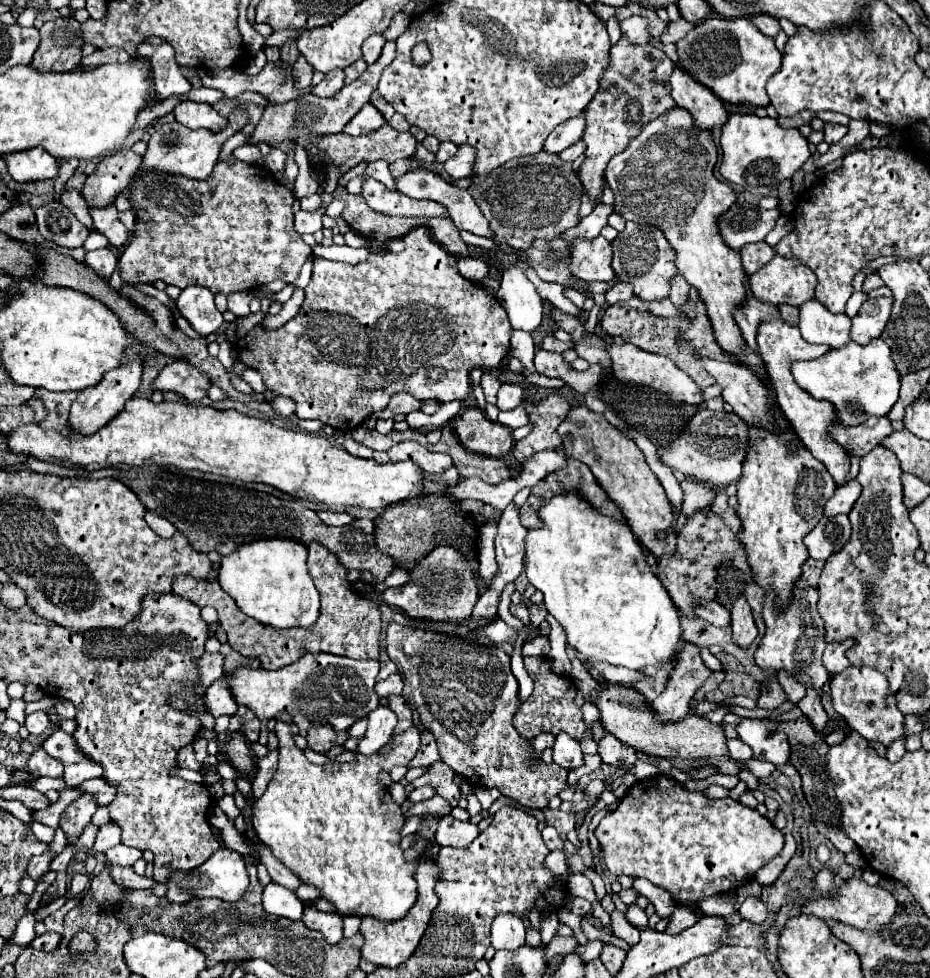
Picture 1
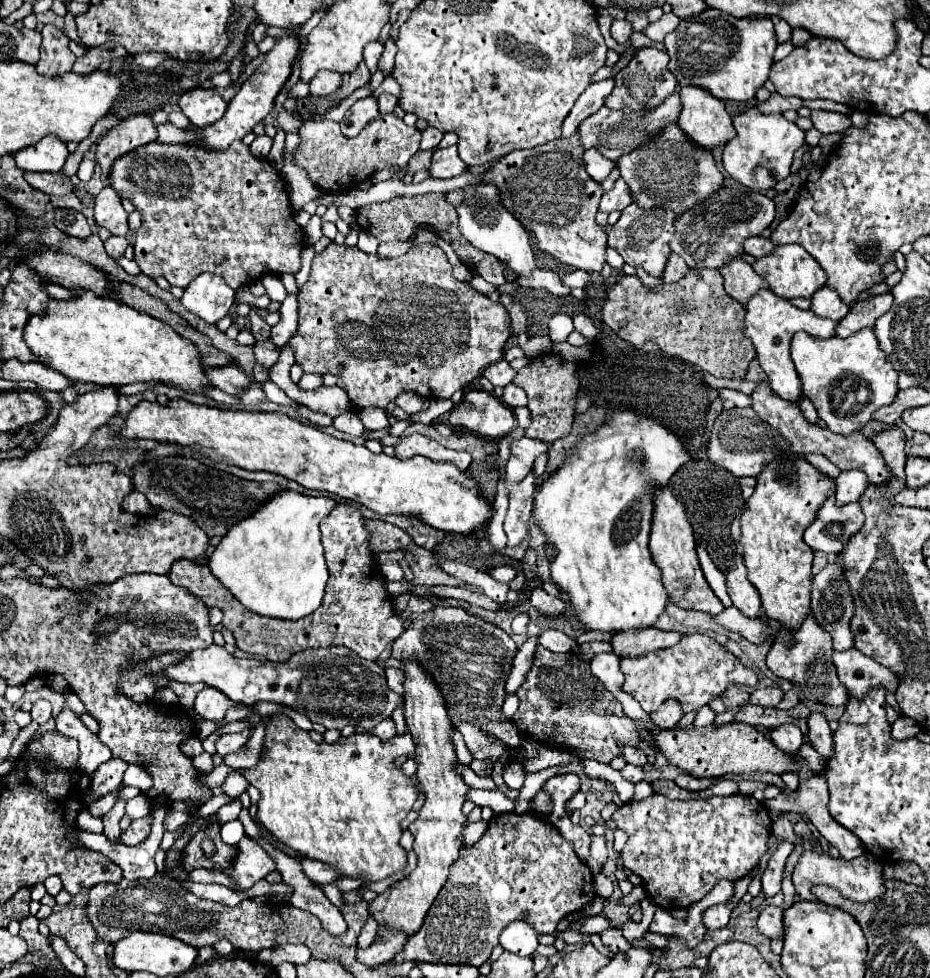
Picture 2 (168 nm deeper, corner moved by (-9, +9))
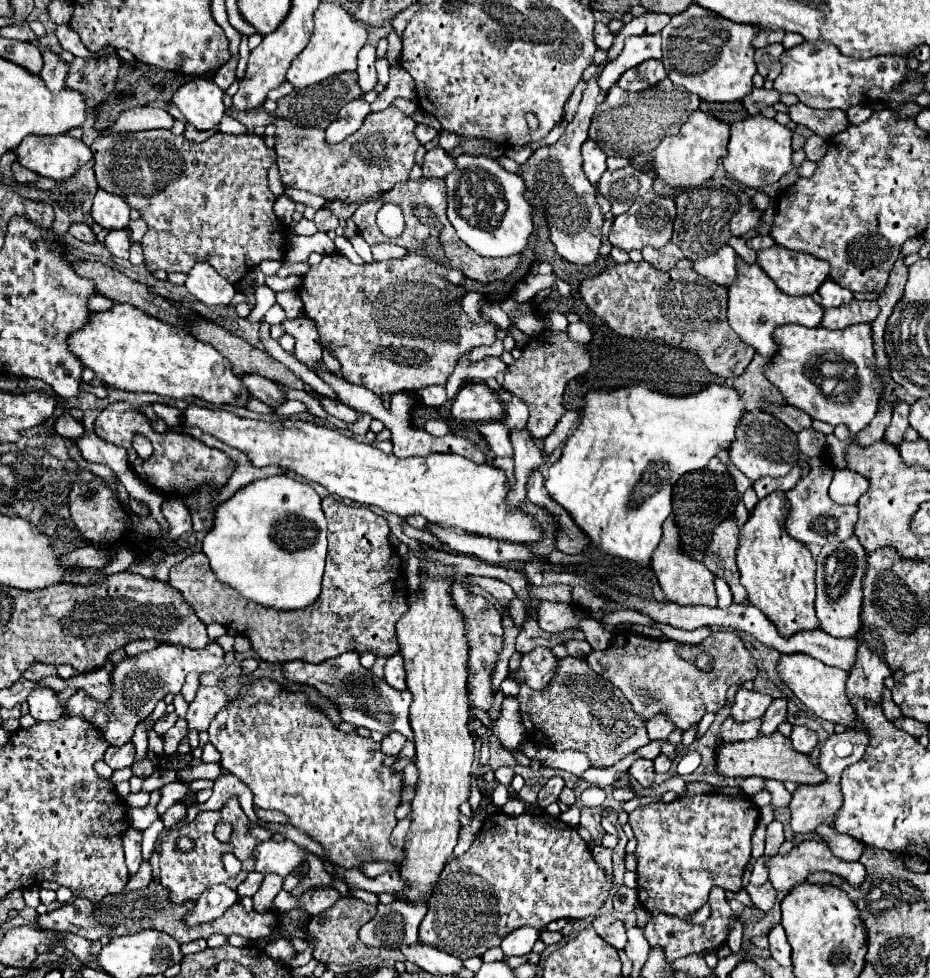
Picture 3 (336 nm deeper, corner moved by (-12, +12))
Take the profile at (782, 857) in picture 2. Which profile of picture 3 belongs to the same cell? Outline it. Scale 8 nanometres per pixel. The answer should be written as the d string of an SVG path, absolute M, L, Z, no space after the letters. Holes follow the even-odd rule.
M766 882L762 886L746 886L746 892L750 894L754 906L760 908L762 912L768 912L776 902L776 890L770 882Z

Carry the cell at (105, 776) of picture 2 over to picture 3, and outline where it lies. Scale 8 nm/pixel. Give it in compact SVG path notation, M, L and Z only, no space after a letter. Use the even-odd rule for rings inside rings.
M128 742L124 746L108 746L108 750L104 754L104 762L112 770L120 770L120 768L132 766L132 762L134 762L134 744Z

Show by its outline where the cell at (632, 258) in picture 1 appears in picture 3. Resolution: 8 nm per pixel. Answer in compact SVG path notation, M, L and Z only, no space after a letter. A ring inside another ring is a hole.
M648 192L644 196L640 196L640 200L634 200L632 208L620 216L614 218L612 230L610 230L610 242L626 252L630 252L632 248L640 250L644 246L654 246L660 248L666 242L670 242L672 236L672 222L676 216L676 206L672 198L660 196L656 192Z

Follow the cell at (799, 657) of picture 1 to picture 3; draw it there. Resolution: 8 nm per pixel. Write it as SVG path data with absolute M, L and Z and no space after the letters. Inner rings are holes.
M790 654L790 656L782 656L778 662L778 672L782 676L782 680L790 686L790 690L804 702L804 706L808 710L812 710L818 716L824 716L826 720L834 722L834 724L842 724L846 728L856 728L856 712L850 706L850 698L846 694L846 678L848 672L832 668L822 664L820 660L806 656L806 654Z

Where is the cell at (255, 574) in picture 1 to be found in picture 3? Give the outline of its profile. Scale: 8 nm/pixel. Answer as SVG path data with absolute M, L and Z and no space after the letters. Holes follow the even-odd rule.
M270 476L270 478L254 480L254 482L246 484L244 488L240 488L226 502L222 502L220 508L216 508L216 524L204 536L202 552L208 556L212 572L218 576L218 580L222 580L224 584L228 584L234 590L238 590L244 598L254 600L254 602L258 602L262 606L276 608L276 610L298 610L298 608L306 608L306 606L310 606L320 596L320 584L322 584L324 560L326 560L326 518L324 518L324 512L320 508L320 496L314 492L314 488L310 484L304 484L304 482L294 480L290 476Z

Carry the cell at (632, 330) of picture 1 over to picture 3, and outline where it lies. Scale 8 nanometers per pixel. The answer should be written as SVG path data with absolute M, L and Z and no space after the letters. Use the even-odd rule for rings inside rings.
M646 260L616 264L580 284L588 308L598 314L616 334L634 340L658 340L676 348L696 352L704 366L716 376L730 380L740 376L756 350L744 344L726 320L726 288L696 274L690 260L682 260L670 272L652 268Z

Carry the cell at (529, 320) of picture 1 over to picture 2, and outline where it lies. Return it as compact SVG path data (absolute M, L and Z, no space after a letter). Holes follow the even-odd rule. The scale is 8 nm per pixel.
M481 183L477 189L467 189L463 203L457 207L457 213L459 213L459 229L471 245L475 245L477 249L487 251L491 255L497 255L497 259L501 259L519 277L527 277L537 269L533 247L531 247L531 241L529 241L529 233L501 205L499 193L493 185L483 185Z

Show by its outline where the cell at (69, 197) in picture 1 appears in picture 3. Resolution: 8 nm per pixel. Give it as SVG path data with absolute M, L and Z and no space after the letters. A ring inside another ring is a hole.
M14 162L14 164L12 164L12 172L14 172L14 178L16 178L16 182L20 182L20 184L26 184L26 182L36 182L36 180L40 178L38 174L34 174L34 172L28 172L28 168L20 166L18 162Z

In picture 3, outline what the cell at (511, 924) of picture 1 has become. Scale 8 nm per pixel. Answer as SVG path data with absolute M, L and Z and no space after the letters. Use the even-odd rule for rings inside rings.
M522 926L504 938L500 948L504 956L526 956L530 954L536 940L538 940L538 930L530 926Z

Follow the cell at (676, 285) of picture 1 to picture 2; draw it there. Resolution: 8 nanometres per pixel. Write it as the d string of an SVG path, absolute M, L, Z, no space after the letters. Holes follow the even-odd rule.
M671 255L669 257L669 261L667 261L667 267L665 267L665 273L663 273L663 281L665 283L675 283L675 281L679 281L683 275L687 275L689 273L689 267L687 267L687 263L679 257L679 255Z

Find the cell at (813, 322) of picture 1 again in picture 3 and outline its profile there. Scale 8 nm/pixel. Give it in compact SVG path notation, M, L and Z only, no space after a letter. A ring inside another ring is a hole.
M826 280L820 288L818 294L822 296L822 306L824 308L838 308L842 304L848 304L852 300L852 292L836 284L834 280Z

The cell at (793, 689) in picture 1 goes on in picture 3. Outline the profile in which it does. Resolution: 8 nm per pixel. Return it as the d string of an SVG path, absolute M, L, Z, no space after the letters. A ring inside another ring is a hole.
M778 698L770 704L770 708L762 716L762 726L760 726L762 736L770 736L772 732L776 732L778 724L782 724L786 720L786 704L788 702L784 698Z

